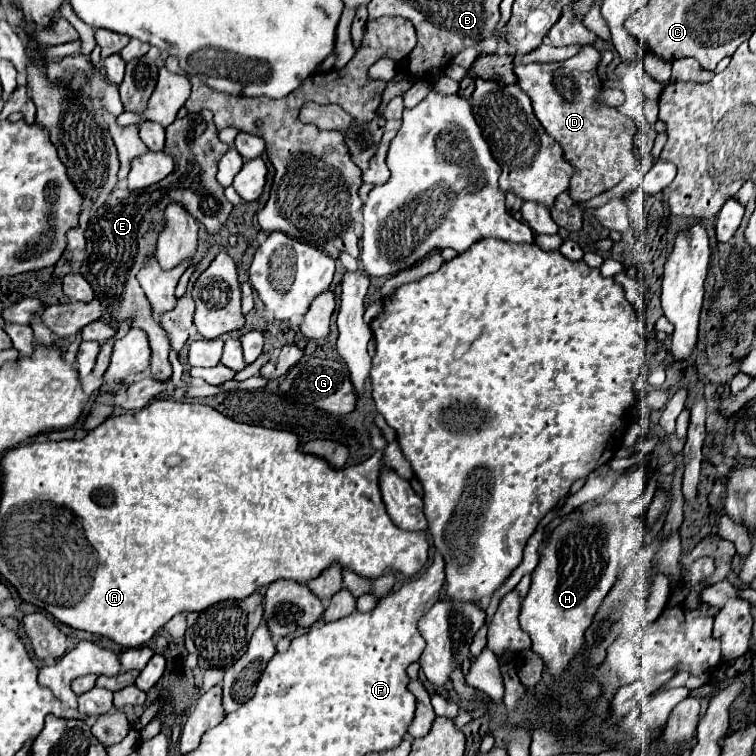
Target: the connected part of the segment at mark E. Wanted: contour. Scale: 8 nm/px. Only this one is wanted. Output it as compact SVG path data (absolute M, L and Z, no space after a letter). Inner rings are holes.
M205 109L189 113L183 119L175 119L167 127L167 143L165 143L165 153L173 157L175 171L169 173L169 177L165 177L157 185L151 185L149 189L113 191L111 197L105 201L105 205L95 211L85 229L87 259L81 267L81 273L93 285L101 305L111 313L113 323L115 319L117 323L121 323L125 317L133 317L133 327L141 327L149 335L151 377L157 381L169 381L173 373L171 363L167 359L169 341L161 325L151 317L151 305L137 281L137 273L141 269L141 263L145 261L145 255L157 243L157 235L163 229L163 209L169 203L173 201L181 203L213 235L223 227L233 205L225 199L223 187L217 183L215 173L217 161L223 157L227 149L229 147L221 143L217 137L211 111Z

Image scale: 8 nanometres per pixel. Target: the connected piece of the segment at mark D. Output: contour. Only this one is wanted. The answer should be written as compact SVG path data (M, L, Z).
M583 45L571 59L555 63L533 61L513 69L517 85L529 95L535 115L547 135L563 147L563 157L575 165L569 195L579 203L613 189L637 165L637 155L633 153L633 135L637 133L635 121L617 109L595 103L601 91L601 79L597 75L599 59L601 53L593 45Z

